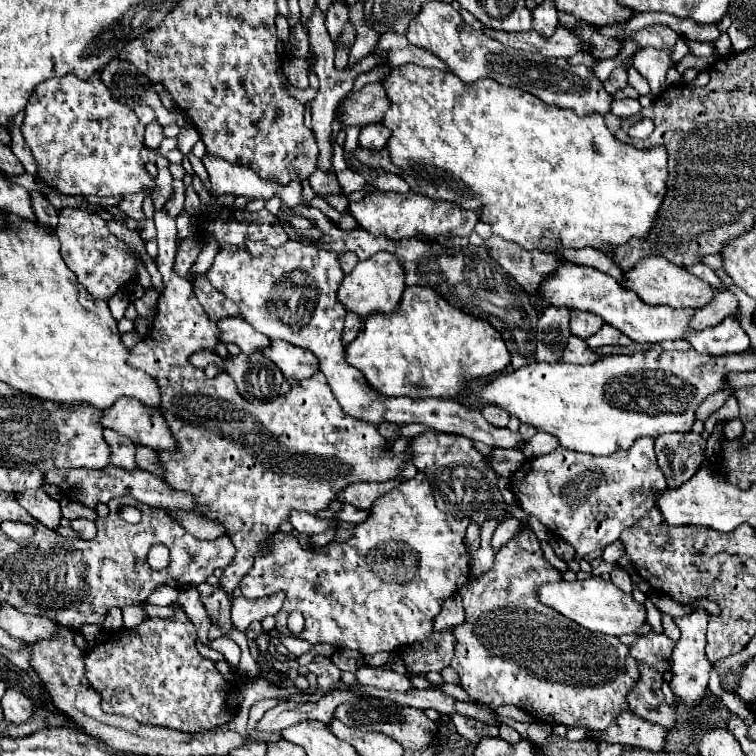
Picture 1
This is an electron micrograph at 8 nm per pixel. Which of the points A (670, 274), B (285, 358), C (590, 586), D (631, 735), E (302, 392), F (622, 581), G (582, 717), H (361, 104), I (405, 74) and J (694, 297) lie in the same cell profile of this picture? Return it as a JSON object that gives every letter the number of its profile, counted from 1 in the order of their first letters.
{"A":1,"B":2,"C":3,"D":4,"E":5,"F":6,"G":7,"H":8,"I":9,"J":1}

